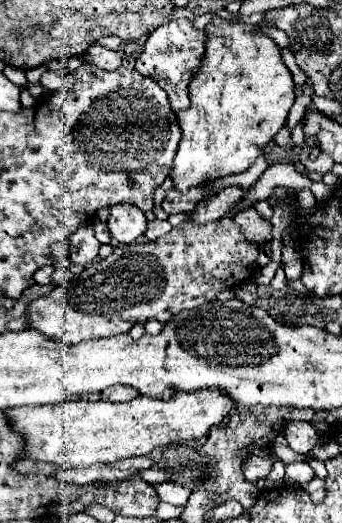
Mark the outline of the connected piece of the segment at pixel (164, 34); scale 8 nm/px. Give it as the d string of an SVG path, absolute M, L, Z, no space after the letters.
M175 19L171 23L157 27L147 37L147 41L137 57L135 69L141 75L157 81L157 85L161 85L161 89L167 91L171 109L175 113L181 109L189 109L189 83L195 77L201 61L205 59L205 41L207 41L205 29L197 29L193 25L193 21L189 21L189 19Z

